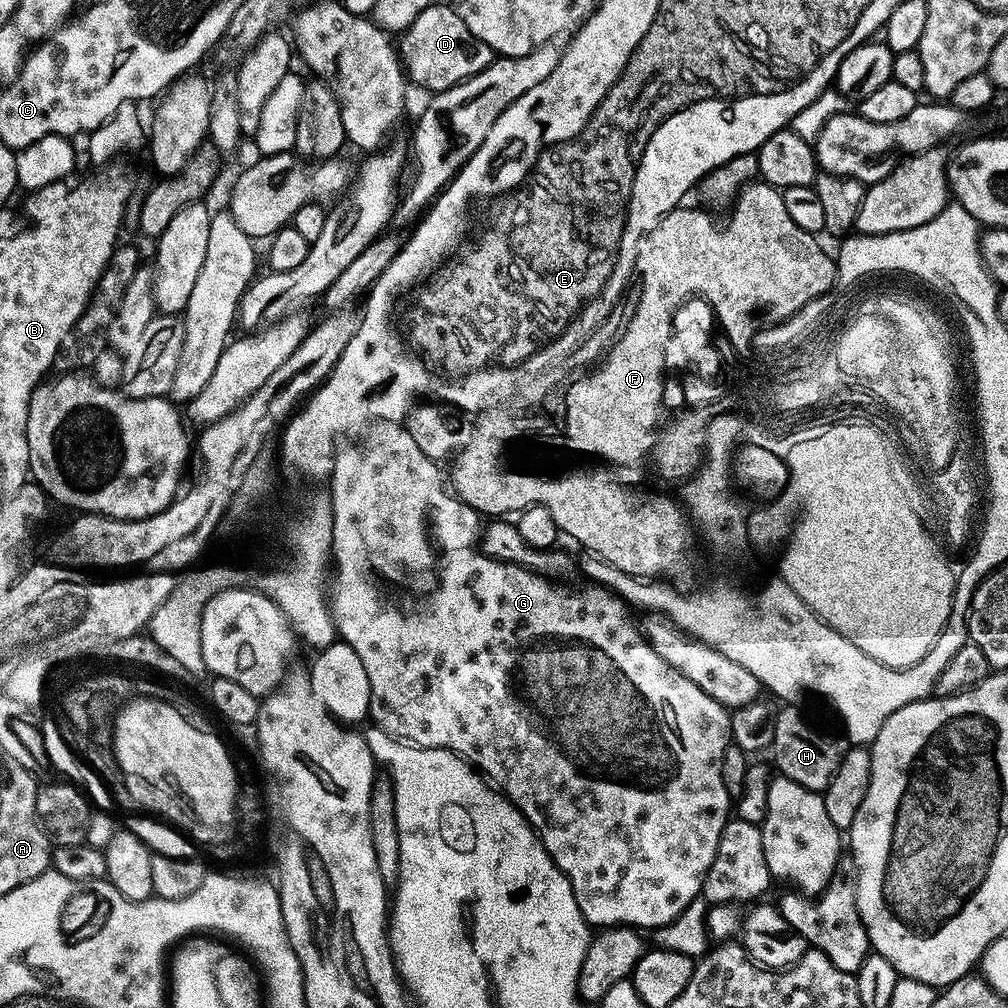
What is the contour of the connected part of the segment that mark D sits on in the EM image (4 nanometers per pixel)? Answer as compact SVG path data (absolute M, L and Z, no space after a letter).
M437 2L398 40L398 55L407 79L415 87L417 84L420 88L429 88L429 93L432 94L444 92L444 84L452 84L456 76L464 76L464 68L468 68L468 48L472 48L472 40L468 40L468 32L460 28L463 18L456 20L459 11L452 16L455 10L455 7L444 5L444 2Z

